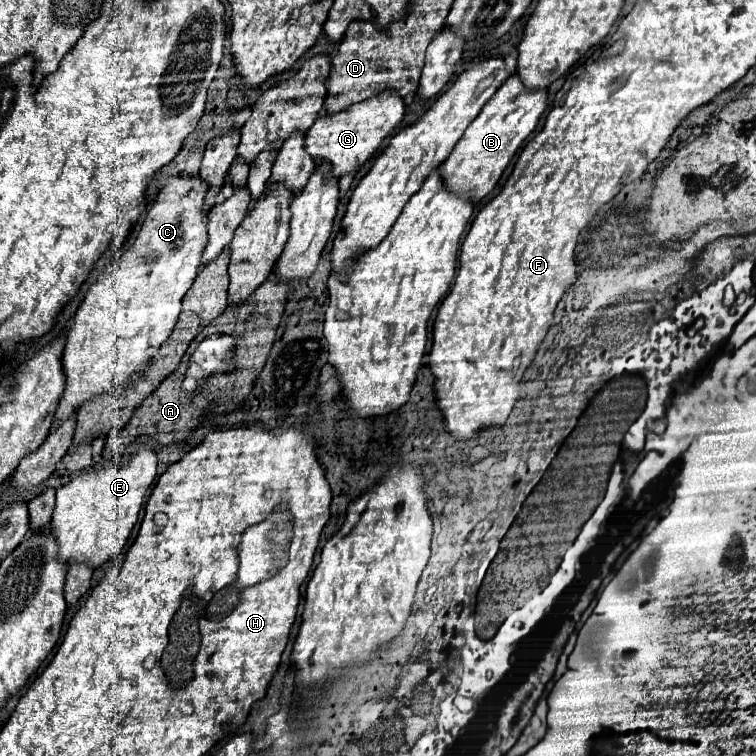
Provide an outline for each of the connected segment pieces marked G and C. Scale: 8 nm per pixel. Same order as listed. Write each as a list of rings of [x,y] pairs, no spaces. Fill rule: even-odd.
[[[384,89],[382,93],[354,103],[340,113],[320,115],[314,125],[306,133],[306,149],[314,157],[314,161],[330,161],[336,177],[342,177],[350,171],[360,169],[382,145],[384,137],[392,133],[392,129],[402,121],[406,111],[404,99],[394,89]]]
[[[200,175],[168,177],[136,241],[113,262],[113,269],[102,269],[96,283],[88,287],[66,337],[62,355],[66,389],[52,427],[90,397],[118,391],[134,371],[144,371],[148,359],[170,337],[180,315],[180,301],[202,265],[208,239],[208,211],[204,213],[208,189]]]

